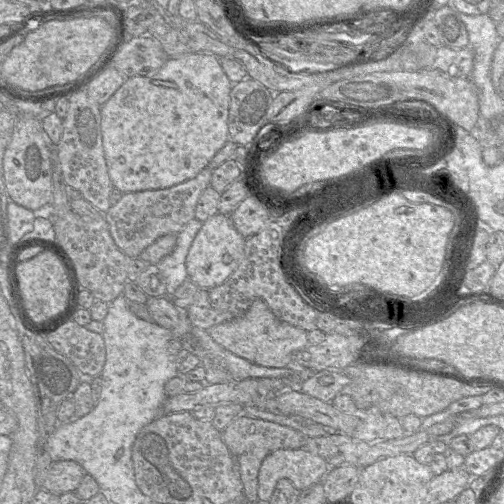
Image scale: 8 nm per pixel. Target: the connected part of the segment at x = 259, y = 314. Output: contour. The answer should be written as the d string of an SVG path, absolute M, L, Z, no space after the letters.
M255 299L240 317L207 329L210 337L231 353L256 365L283 368L292 365L296 352L309 345L307 331L280 321L261 299Z

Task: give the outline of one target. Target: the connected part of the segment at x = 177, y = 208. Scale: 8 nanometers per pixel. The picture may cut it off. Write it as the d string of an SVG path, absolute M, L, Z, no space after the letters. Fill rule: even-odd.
M206 167L194 178L168 188L123 193L120 200L105 212L105 220L108 223L111 237L116 246L128 258L137 258L159 237L170 233L179 233L190 220L195 218L198 199L203 190L210 186L212 171Z

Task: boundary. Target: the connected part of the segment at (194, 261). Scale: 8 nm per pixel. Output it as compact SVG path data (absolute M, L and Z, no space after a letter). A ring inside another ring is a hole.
M217 213L202 223L186 256L188 279L200 289L224 283L237 268L244 251L245 238L235 229L230 215Z

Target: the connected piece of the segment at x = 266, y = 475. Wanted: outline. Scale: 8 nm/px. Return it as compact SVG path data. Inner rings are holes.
M304 448L278 449L268 454L258 474L258 500L269 502L277 482L286 478L300 491L322 481L330 467Z

